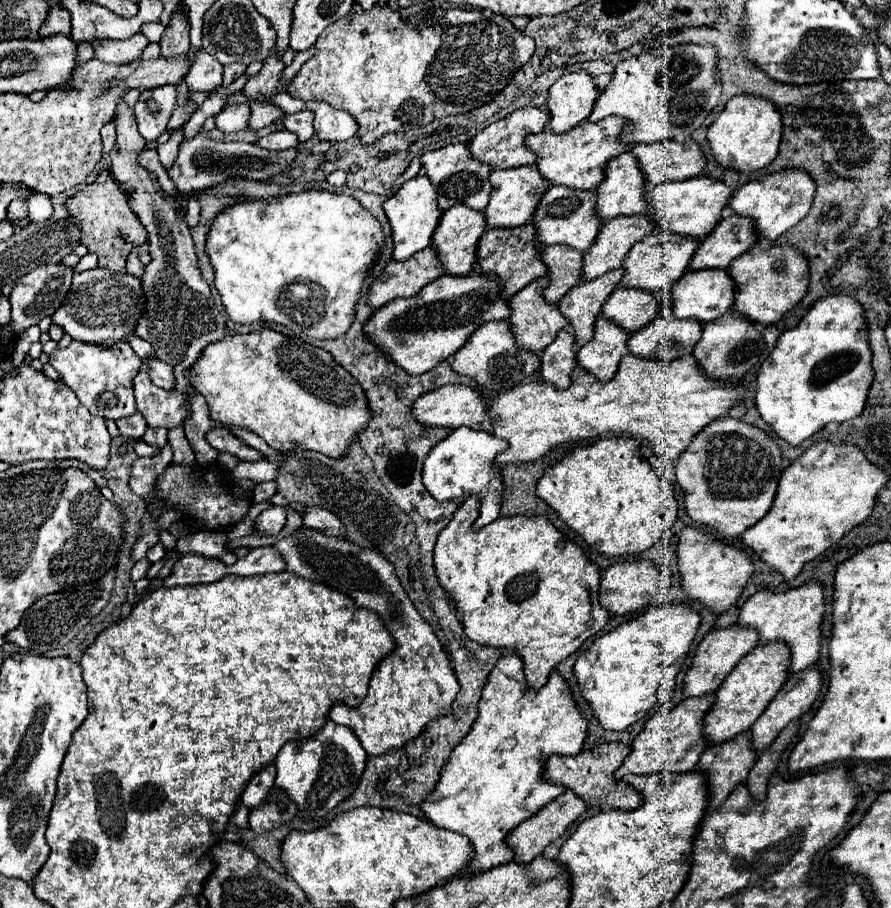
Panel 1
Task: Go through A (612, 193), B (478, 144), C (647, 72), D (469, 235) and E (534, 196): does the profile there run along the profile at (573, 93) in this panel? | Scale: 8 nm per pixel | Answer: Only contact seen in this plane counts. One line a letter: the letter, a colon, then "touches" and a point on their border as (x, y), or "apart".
A: apart
B: touches (550, 115)
C: touches (594, 104)
D: apart
E: apart

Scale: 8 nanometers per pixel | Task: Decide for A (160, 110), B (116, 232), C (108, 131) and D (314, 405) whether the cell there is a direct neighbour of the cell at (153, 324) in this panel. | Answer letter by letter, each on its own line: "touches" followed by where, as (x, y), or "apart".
A: touches (137, 127)
B: touches (129, 205)
C: touches (115, 136)
D: touches (204, 350)

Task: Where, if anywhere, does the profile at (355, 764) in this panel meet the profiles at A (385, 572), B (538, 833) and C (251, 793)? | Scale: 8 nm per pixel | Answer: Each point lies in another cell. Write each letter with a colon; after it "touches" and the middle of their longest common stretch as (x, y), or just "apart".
A: touches (352, 733)
B: apart
C: touches (275, 773)

